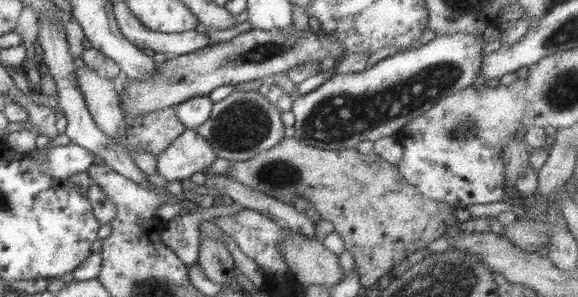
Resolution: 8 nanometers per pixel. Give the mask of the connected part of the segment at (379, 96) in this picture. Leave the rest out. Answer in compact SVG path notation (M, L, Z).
M456 33L435 36L424 45L397 52L360 72L333 74L321 86L294 98L292 112L295 116L295 134L308 146L323 150L346 150L357 147L361 141L375 141L380 137L397 136L412 119L429 111L438 100L465 89L477 79L483 59L483 33Z

